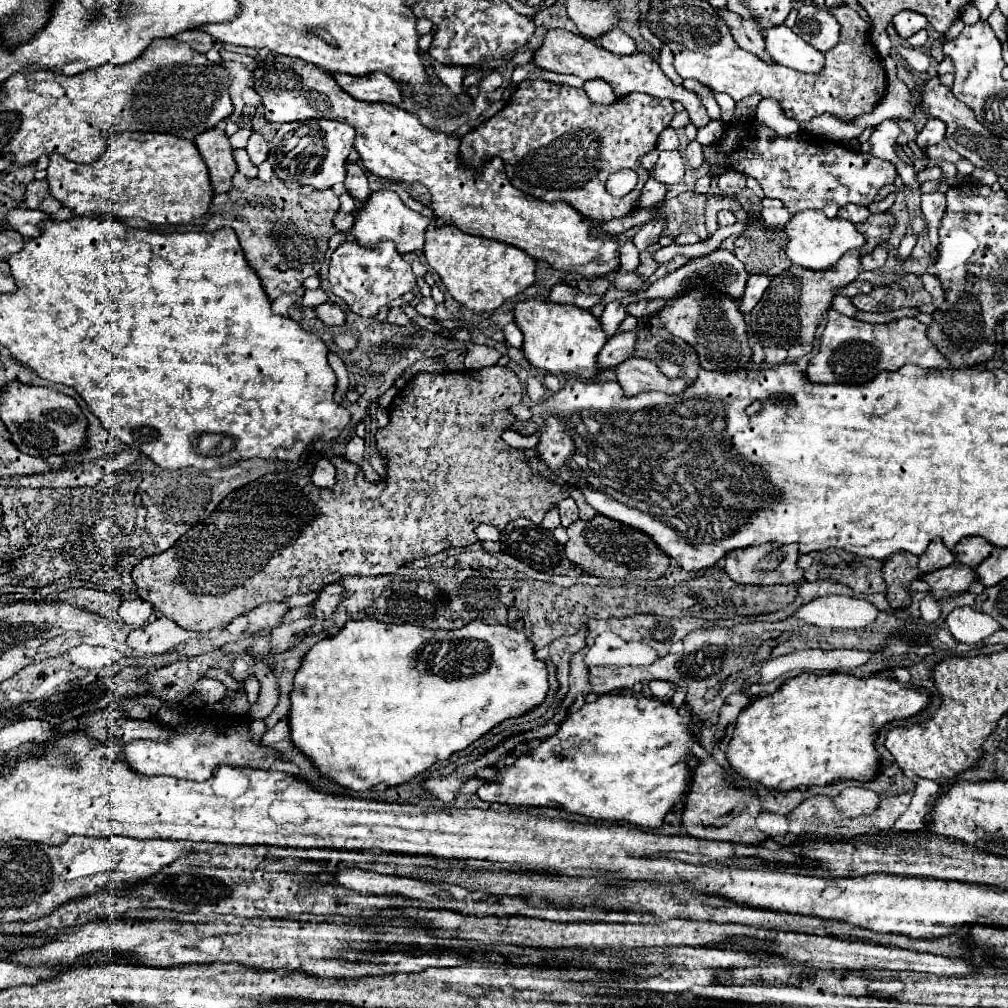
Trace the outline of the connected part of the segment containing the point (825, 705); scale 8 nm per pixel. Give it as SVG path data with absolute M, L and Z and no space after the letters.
M800 674L790 678L774 694L754 698L752 704L740 712L726 748L726 760L738 778L762 784L766 790L774 792L788 792L800 786L808 788L814 784L824 786L840 778L870 780L878 772L880 762L880 754L874 750L876 732L886 722L906 720L918 714L928 702L930 696L924 688L912 688L880 676L856 678L850 674Z

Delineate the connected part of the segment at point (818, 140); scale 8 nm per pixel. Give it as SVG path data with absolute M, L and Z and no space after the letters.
M755 121L736 125L726 128L726 134L718 144L704 146L704 158L708 164L720 164L720 174L726 170L738 170L746 176L754 176L766 198L782 200L792 214L802 210L822 210L828 218L834 218L838 208L846 204L872 204L878 190L886 184L894 184L898 178L896 164L864 156L822 136L798 132L780 137L767 126L758 126Z

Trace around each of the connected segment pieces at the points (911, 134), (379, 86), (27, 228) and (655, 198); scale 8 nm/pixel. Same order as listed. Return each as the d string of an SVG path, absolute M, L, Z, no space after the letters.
M894 118L898 122L898 126L902 128L902 134L900 134L900 146L904 144L910 144L916 140L918 136L918 130L916 130L916 124L910 122L910 120L902 120L902 118Z
M336 72L332 76L338 82L338 86L356 100L390 102L390 104L396 104L396 106L402 102L400 88L386 74L352 76L352 74L344 74L344 72Z
M20 206L20 208L10 210L8 224L12 228L16 228L18 232L22 232L24 238L36 238L36 236L40 236L40 232L42 232L40 228L42 228L44 220L48 220L48 218L50 216L44 214L44 212L34 212L34 210Z
M654 176L648 178L648 182L644 184L642 188L642 196L640 196L640 208L648 208L648 206L654 206L654 204L660 204L664 202L666 198L666 184L660 184Z

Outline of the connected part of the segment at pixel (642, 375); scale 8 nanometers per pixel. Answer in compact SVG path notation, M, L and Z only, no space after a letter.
M632 358L622 362L616 368L616 376L626 396L636 396L650 390L658 390L664 394L682 394L688 388L686 378L670 380L656 368L654 362L644 358Z

